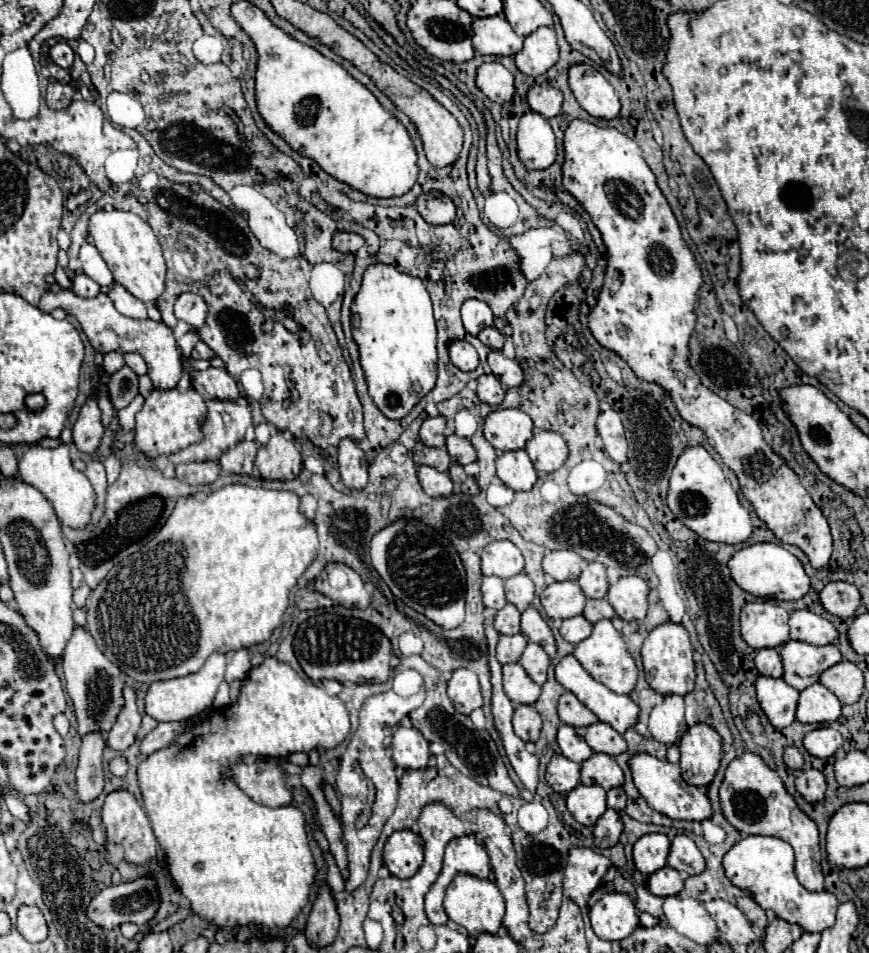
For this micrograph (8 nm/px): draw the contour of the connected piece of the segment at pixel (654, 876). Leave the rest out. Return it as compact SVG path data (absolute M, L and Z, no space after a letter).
M664 866L656 872L652 872L648 876L648 882L646 882L648 890L654 894L654 896L660 896L660 898L666 898L666 896L676 896L680 894L680 890L684 888L684 880L680 878L680 874L670 868L670 866Z

